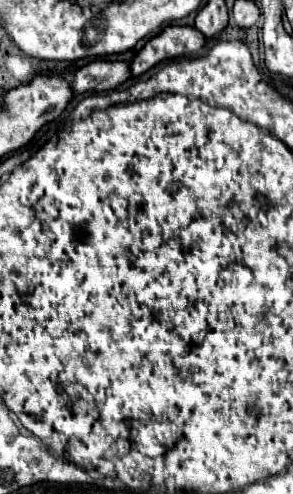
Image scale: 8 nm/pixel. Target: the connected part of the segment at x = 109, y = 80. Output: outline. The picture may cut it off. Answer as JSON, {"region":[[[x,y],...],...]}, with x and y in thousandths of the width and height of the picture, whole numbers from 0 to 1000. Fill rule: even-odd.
{"region":[[[307,126],[280,134],[239,174],[253,190],[294,190],[294,186],[369,186],[403,178],[416,166],[444,158],[444,142],[430,126]]]}

